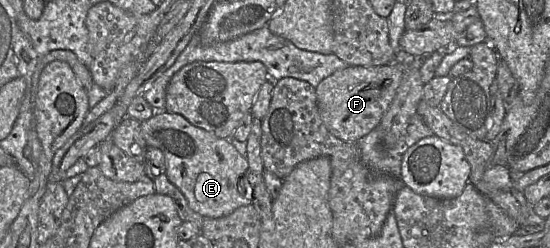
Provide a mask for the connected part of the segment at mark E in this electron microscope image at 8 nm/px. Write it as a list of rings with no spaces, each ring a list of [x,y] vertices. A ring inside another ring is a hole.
[[[166,109],[155,110],[150,119],[141,122],[141,131],[148,147],[162,151],[168,180],[182,192],[189,207],[202,217],[221,218],[238,207],[252,204],[254,187],[245,177],[248,160],[225,138],[218,138],[211,132],[195,127],[182,115],[169,113]]]

